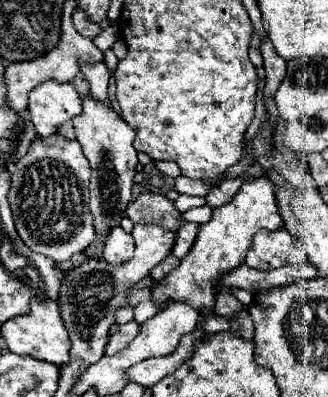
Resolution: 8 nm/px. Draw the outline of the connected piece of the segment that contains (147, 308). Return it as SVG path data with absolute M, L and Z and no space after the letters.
M152 300L144 301L137 304L134 307L134 319L139 324L143 324L145 321L153 317L153 315L157 314L159 308L155 308L155 304Z

